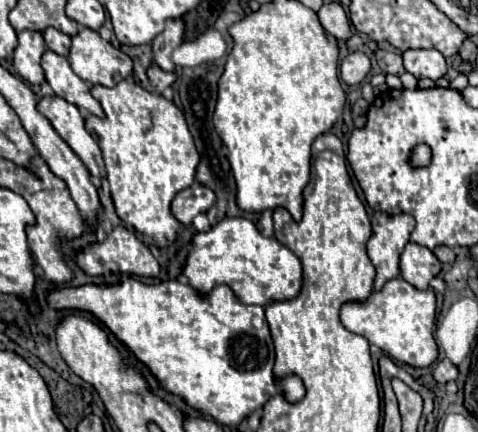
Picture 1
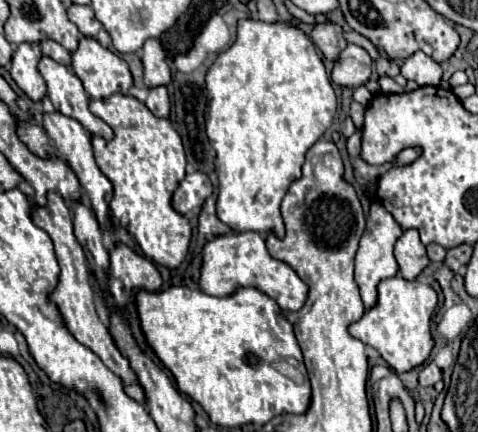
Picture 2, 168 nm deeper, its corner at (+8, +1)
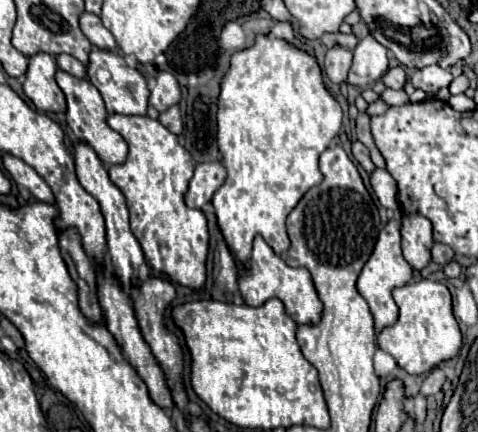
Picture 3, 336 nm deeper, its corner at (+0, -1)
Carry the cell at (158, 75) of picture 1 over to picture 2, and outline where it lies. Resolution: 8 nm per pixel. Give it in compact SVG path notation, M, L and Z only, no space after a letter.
M166 86L160 88L150 88L148 90L148 98L146 98L146 106L150 108L150 112L158 118L168 118L170 114L170 100L168 100L168 92Z

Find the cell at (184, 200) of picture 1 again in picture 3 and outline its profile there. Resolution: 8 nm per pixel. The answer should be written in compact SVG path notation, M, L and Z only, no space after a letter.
M222 162L198 164L188 184L186 204L190 208L202 208L206 202L212 200L212 194L224 184L224 178L226 178L226 170Z

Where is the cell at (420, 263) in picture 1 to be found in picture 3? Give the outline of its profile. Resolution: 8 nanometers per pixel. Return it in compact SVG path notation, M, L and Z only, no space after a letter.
M402 214L402 252L406 262L422 270L430 262L432 240L432 224L422 214Z

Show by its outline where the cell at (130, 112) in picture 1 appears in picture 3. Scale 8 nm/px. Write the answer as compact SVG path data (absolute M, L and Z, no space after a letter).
M108 116L114 128L128 144L128 158L120 166L110 166L110 180L126 196L130 226L140 242L148 266L166 274L172 282L200 290L206 284L208 224L202 210L188 208L184 194L194 172L192 156L180 146L178 136L148 116Z

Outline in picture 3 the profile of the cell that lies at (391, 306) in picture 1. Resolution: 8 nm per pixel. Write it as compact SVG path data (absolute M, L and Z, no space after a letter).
M420 280L394 290L394 300L400 308L398 322L378 334L378 346L388 352L408 374L424 374L440 362L450 360L462 346L460 326L452 314L452 296L442 282Z

